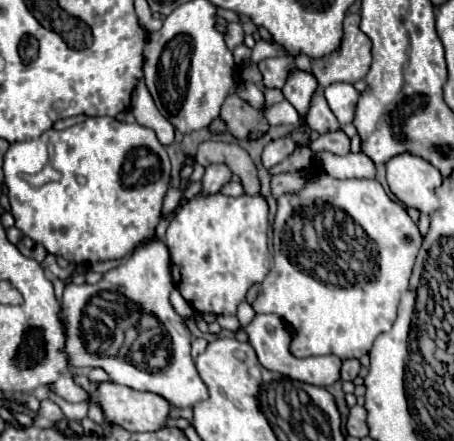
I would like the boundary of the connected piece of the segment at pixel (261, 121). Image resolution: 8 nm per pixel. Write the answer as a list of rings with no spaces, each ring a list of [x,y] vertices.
[[[237,93],[229,95],[221,107],[221,119],[227,121],[235,139],[257,139],[269,131],[269,123],[261,109],[253,109]]]

